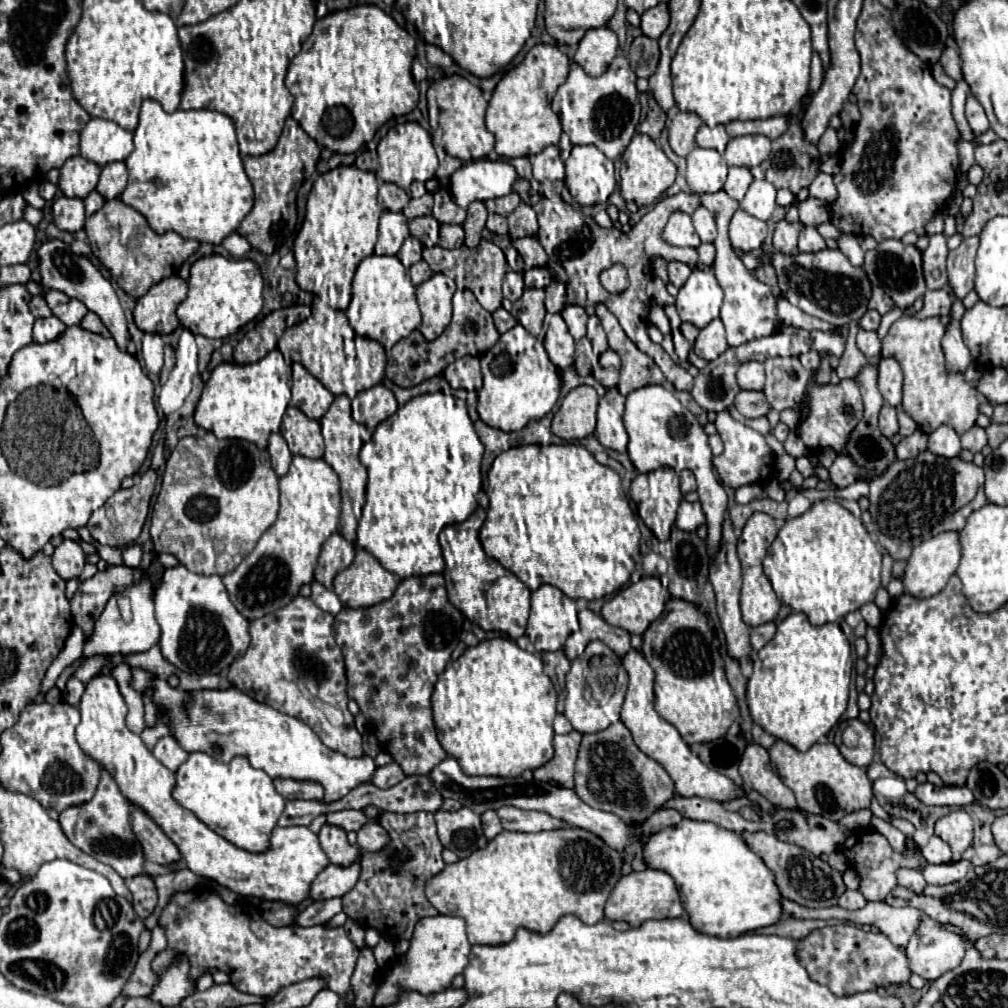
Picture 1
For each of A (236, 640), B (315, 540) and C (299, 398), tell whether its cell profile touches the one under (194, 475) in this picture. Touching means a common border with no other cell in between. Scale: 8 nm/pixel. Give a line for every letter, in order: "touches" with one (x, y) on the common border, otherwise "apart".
A: touches (198, 572)
B: touches (263, 533)
C: apart

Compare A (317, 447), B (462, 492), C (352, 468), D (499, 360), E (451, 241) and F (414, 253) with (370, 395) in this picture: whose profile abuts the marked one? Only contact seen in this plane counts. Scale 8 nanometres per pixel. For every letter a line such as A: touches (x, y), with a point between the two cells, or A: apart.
A: apart
B: touches (385, 419)
C: touches (350, 407)
D: apart
E: apart
F: apart

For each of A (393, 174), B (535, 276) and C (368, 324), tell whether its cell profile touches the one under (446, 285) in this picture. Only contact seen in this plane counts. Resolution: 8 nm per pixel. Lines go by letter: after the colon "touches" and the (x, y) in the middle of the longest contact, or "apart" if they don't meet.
A: apart
B: apart
C: touches (418, 307)

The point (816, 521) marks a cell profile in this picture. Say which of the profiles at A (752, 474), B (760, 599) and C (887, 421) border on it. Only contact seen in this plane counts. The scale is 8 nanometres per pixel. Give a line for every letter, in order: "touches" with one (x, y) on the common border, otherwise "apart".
A: apart
B: touches (766, 575)
C: apart

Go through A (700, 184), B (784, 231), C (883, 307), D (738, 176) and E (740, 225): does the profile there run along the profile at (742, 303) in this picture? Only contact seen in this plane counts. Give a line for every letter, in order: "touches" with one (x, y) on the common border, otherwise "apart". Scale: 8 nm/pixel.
A: touches (710, 192)
B: apart
C: apart
D: touches (730, 196)
E: touches (728, 234)

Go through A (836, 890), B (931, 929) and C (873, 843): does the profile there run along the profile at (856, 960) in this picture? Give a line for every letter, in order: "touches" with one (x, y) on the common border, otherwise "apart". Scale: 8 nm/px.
A: apart
B: touches (907, 962)
C: apart

